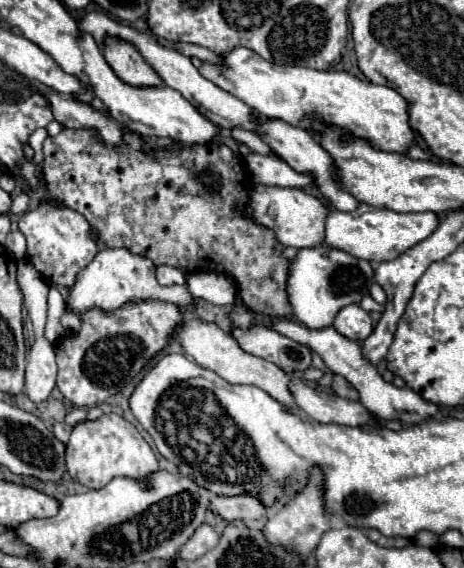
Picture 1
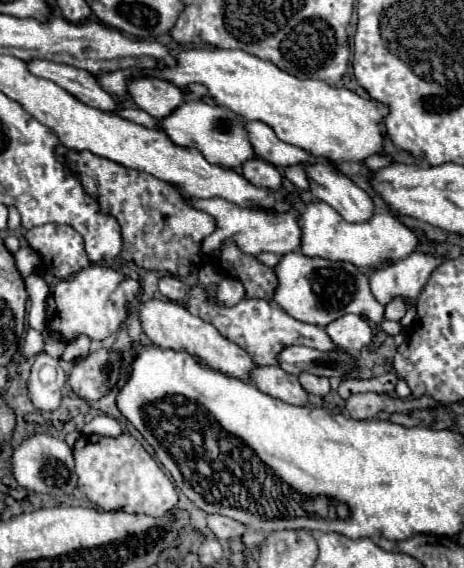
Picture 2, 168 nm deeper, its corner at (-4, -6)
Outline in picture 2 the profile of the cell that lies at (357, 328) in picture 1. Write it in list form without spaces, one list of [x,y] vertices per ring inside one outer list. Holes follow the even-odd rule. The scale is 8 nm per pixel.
[[[343,315],[335,319],[335,323],[329,323],[325,333],[339,349],[345,349],[353,355],[357,355],[373,341],[373,331],[369,323],[361,319],[361,315]]]

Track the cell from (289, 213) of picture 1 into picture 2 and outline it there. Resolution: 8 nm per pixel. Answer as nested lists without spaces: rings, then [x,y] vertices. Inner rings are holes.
[[[187,197],[185,199],[187,205],[201,209],[205,213],[209,213],[215,221],[217,221],[217,229],[203,239],[201,243],[201,253],[205,257],[219,257],[219,249],[221,243],[225,243],[227,239],[233,241],[243,253],[247,255],[259,255],[261,251],[269,251],[269,253],[291,253],[297,251],[301,245],[301,229],[297,225],[297,217],[299,213],[295,209],[283,213],[283,215],[275,215],[269,211],[259,211],[259,209],[249,209],[249,207],[235,207],[235,203],[227,203],[225,199],[195,199],[195,197]]]

